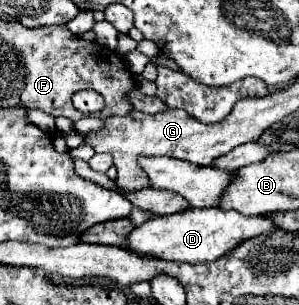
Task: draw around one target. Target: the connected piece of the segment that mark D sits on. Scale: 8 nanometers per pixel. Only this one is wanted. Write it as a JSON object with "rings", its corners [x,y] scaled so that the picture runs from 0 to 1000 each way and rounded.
{"rings":[[[719,679],[706,685],[619,685],[605,698],[518,711],[465,744],[452,744],[431,764],[425,816],[472,830],[472,836],[518,836],[538,849],[572,856],[625,856],[625,862],[692,862],[719,856],[739,836],[759,836],[786,810],[799,810],[813,790],[893,770],[906,757],[926,757],[933,738],[920,738],[913,711],[893,705],[846,705],[819,711],[793,692],[732,692]]]}

